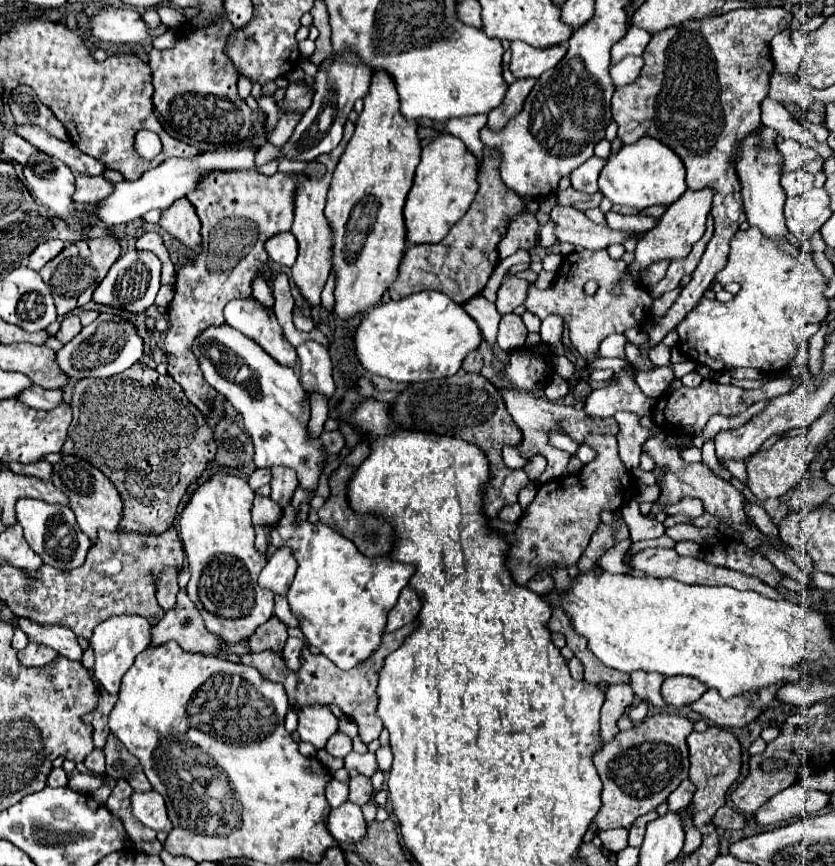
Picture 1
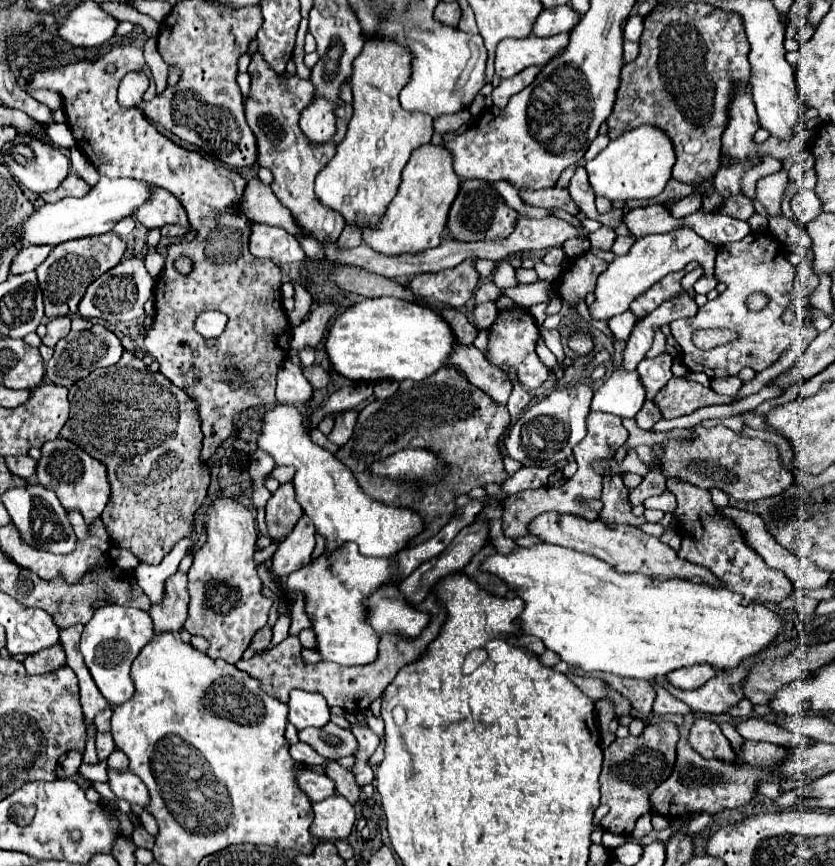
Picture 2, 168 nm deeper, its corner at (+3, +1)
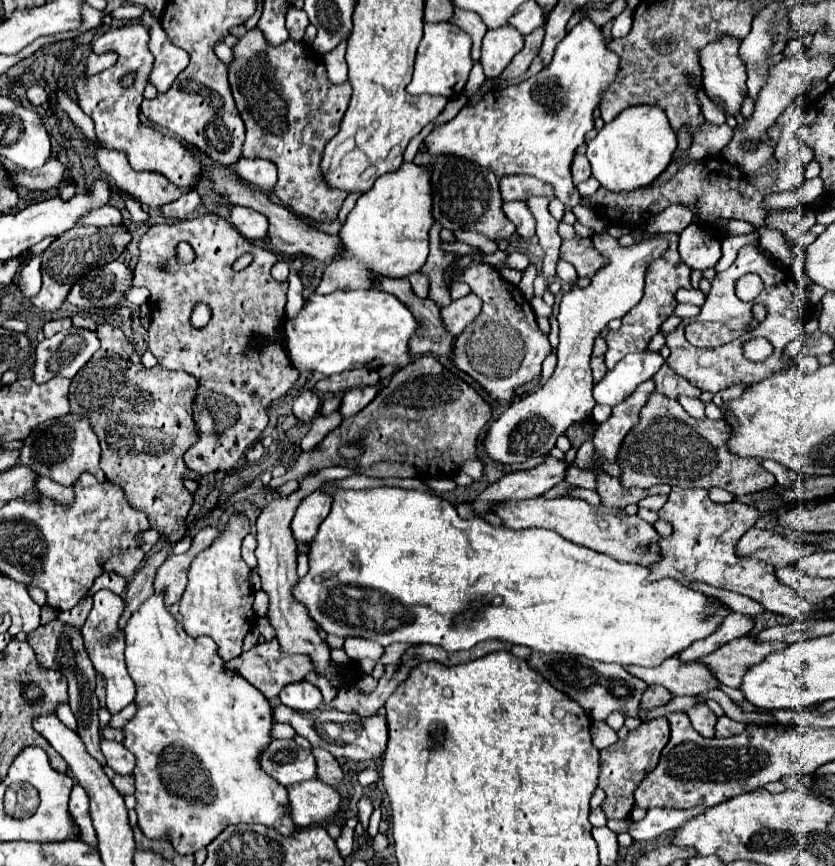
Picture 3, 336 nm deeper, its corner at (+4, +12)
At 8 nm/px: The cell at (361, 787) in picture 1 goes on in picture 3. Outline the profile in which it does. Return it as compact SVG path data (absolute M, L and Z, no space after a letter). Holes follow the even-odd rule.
M318 747L312 749L312 755L314 755L316 765L318 765L318 779L332 785L332 787L336 787L344 777L342 767L338 765L338 761L328 751L322 751Z

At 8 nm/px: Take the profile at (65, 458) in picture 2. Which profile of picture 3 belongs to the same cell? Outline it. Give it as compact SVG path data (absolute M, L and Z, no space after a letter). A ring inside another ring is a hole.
M64 415L38 425L20 447L20 463L30 467L36 475L48 477L64 487L70 487L80 473L92 473L96 479L106 479L100 469L100 445L98 437L90 429L90 421L82 415Z

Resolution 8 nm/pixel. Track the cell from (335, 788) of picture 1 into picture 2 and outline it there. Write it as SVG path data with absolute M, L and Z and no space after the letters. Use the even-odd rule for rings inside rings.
M301 770L297 776L299 788L313 800L313 802L321 802L325 798L329 798L331 794L335 794L335 782L327 776L315 774L311 770Z

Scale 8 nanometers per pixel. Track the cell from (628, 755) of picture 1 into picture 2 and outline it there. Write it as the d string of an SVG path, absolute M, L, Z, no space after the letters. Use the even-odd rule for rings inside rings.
M659 722L659 724L647 724L641 736L627 736L627 738L615 738L605 748L603 758L603 770L601 770L601 802L609 806L609 812L601 820L601 826L613 834L629 836L633 832L633 826L639 816L651 812L651 794L659 786L659 782L665 782L675 766L677 760L677 742L679 742L679 728L673 722Z

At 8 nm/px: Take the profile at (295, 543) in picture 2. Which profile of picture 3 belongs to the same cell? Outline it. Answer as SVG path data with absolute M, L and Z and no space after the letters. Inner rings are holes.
M314 491L296 509L296 515L292 519L292 533L296 541L312 541L318 533L320 523L326 519L332 507L332 495L328 491Z

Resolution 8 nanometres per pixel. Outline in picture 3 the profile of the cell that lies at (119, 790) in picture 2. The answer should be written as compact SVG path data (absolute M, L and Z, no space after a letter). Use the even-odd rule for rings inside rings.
M102 739L100 741L100 749L102 749L102 753L104 753L106 763L108 763L110 769L114 769L120 775L130 775L132 773L136 759L134 759L134 755L122 743Z

